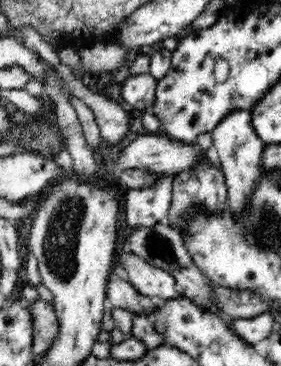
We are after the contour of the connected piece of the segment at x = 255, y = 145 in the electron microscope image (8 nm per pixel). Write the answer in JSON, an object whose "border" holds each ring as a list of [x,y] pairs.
{"border":[[[234,109],[220,119],[211,131],[214,149],[218,153],[222,171],[228,187],[228,205],[234,213],[244,211],[248,197],[260,177],[262,147],[265,143],[258,137],[251,124],[251,113],[248,109]]]}

